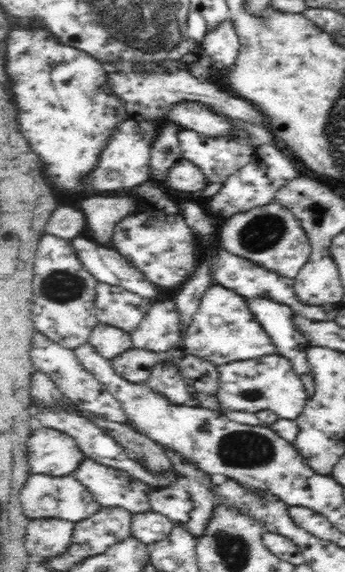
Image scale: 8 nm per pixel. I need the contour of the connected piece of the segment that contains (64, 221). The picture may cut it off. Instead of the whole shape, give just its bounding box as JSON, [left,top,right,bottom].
[45,207,86,240]

